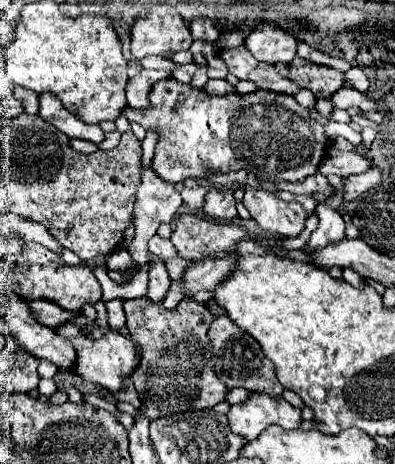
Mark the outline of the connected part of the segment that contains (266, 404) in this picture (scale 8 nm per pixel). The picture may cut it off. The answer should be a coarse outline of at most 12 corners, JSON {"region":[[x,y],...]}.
{"region":[[253,391],[231,405],[233,433],[253,441],[269,425],[297,429],[301,409]]}

